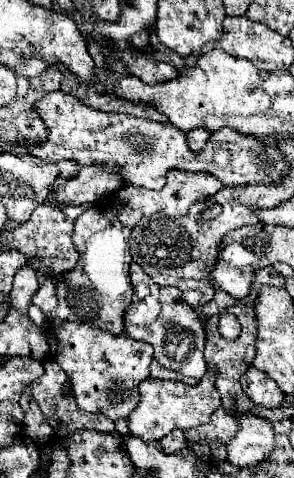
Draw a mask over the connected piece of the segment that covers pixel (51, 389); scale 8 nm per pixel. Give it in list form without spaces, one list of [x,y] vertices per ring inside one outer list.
[[[48,361],[46,365],[46,373],[44,377],[40,377],[40,381],[34,381],[30,391],[34,395],[34,399],[38,401],[42,413],[46,415],[48,423],[54,427],[54,435],[56,437],[64,437],[64,435],[70,435],[74,433],[76,429],[96,429],[96,431],[114,431],[114,423],[108,421],[108,417],[104,417],[102,413],[84,413],[78,405],[76,405],[76,399],[72,393],[66,391],[66,385],[68,385],[68,377],[66,373],[60,369],[60,365],[56,365],[56,361]]]

